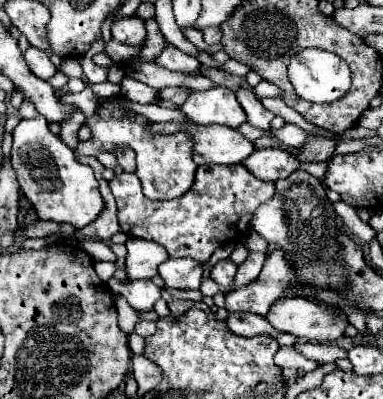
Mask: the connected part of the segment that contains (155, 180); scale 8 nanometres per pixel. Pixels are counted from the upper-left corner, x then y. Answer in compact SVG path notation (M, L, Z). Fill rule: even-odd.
M94 113L86 127L92 137L88 141L80 141L76 147L78 155L100 155L102 151L116 153L118 147L130 147L136 153L136 175L142 181L142 191L148 199L176 199L182 197L194 183L196 163L192 159L194 141L186 131L178 131L174 135L152 135L148 127L152 121L144 115L124 115L124 117L102 117Z

